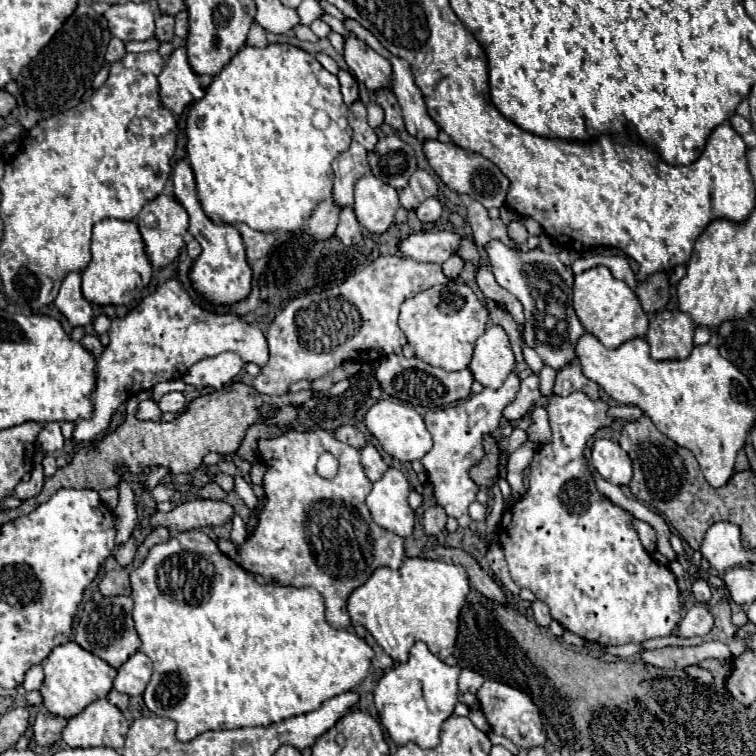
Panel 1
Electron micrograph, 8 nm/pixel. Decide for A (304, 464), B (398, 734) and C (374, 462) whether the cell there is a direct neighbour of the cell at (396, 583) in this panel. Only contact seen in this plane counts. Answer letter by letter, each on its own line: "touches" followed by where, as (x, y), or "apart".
A: touches (366, 581)
B: touches (428, 649)
C: apart

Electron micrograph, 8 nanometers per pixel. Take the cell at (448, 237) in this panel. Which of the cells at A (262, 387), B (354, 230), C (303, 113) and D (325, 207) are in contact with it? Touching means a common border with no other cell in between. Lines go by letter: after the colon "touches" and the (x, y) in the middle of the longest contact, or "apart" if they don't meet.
A: touches (421, 261)
B: apart
C: apart
D: apart

